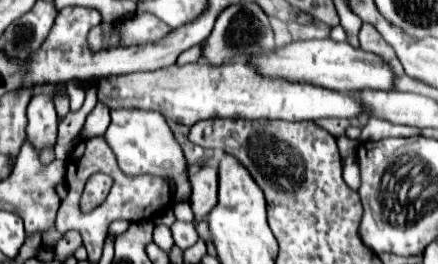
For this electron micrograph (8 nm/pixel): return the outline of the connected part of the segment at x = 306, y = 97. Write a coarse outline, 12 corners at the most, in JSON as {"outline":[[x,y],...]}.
{"outline":[[248,64],[98,78],[98,102],[206,118],[358,118],[348,94]]}

